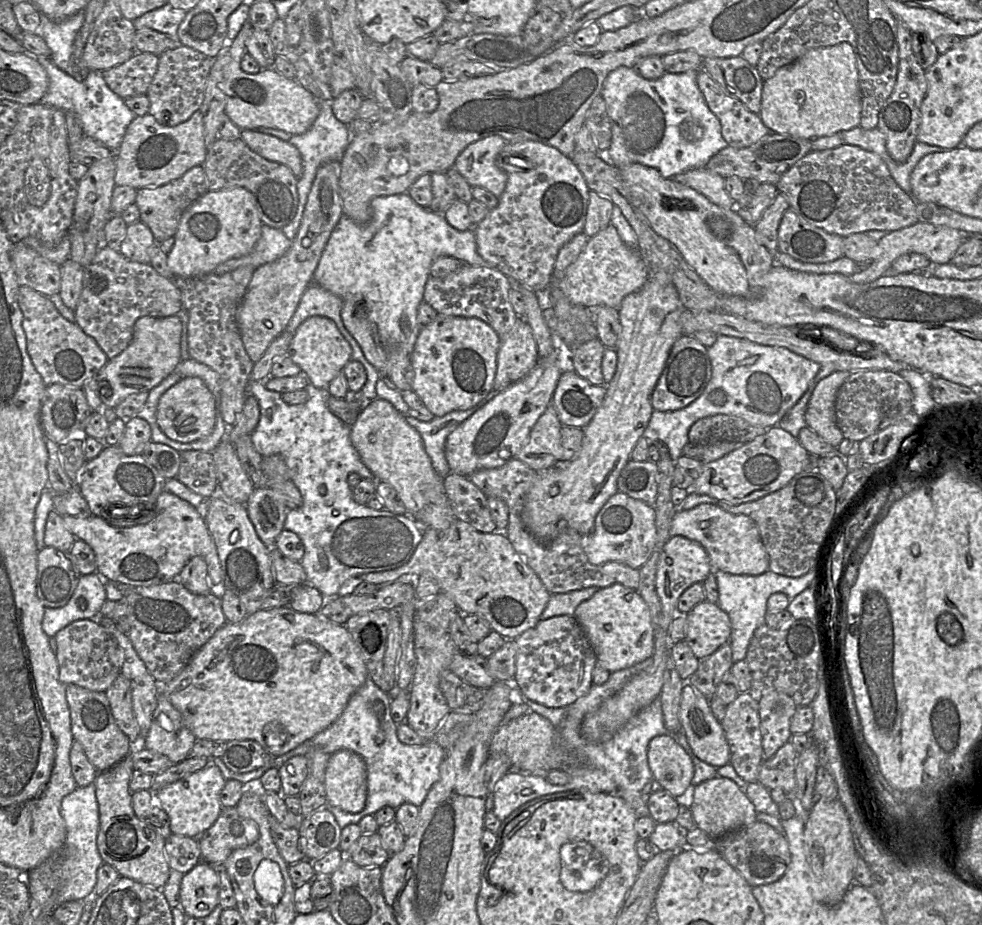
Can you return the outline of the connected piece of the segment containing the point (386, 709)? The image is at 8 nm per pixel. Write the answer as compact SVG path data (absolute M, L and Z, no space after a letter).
M368 677L366 682L351 696L344 711L333 724L293 750L272 758L266 765L251 772L235 773L225 765L221 758L212 756L211 759L219 767L226 780L235 779L244 784L253 779L260 779L270 767L279 768L289 758L306 755L313 749L320 749L328 754L347 749L361 755L365 760L368 793L365 808L358 813L346 812L334 806L326 806L335 816L341 829L349 824L358 824L364 816L375 815L385 806L397 809L403 803L410 803L420 808L429 790L439 779L439 768L447 752L434 741L427 741L422 745L402 743L397 737L398 724L391 717L390 705L390 695L382 691Z

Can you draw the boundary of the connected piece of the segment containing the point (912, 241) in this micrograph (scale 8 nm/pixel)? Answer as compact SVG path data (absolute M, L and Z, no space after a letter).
M917 223L901 228L900 230L887 233L878 241L881 248L879 257L869 262L868 266L850 276L850 280L857 284L870 283L879 277L890 272L892 263L901 255L907 253L919 253L926 256L933 265L949 263L954 256L956 250L965 240L965 234L957 229L944 225L933 225L930 223Z

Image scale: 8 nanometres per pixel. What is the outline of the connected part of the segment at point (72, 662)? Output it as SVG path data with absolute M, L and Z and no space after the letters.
M97 619L70 623L56 635L59 678L64 684L76 684L92 691L105 692L120 674L123 652L114 636Z

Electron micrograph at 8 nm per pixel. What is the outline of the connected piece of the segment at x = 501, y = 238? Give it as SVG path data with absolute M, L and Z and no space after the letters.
M508 142L497 157L497 164L507 175L507 183L505 190L498 197L498 205L472 228L477 252L489 267L503 273L515 285L522 285L533 291L545 290L552 286L554 265L559 250L575 235L583 232L590 189L570 157L541 142Z

